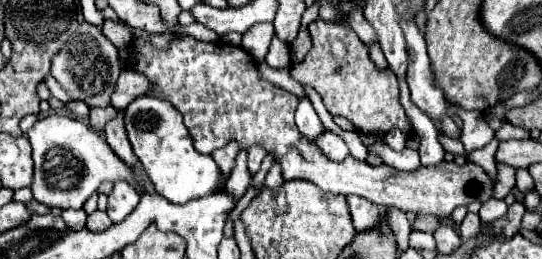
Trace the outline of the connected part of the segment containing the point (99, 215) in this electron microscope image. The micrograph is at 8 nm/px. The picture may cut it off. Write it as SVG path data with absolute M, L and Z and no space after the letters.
M93 212L93 214L89 214L87 216L87 228L89 230L93 230L93 232L103 232L103 230L107 230L109 226L111 226L113 222L111 222L111 218L105 214L105 212Z

